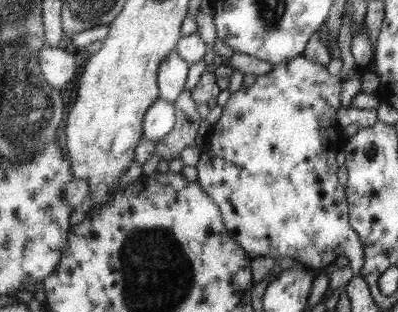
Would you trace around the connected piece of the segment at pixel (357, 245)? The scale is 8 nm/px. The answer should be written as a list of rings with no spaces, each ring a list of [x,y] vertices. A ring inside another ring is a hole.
[[[299,54],[287,63],[275,65],[269,73],[257,76],[251,86],[242,86],[235,93],[231,94],[227,103],[222,107],[220,119],[212,125],[206,144],[207,151],[200,151],[199,160],[196,164],[198,171],[196,181],[209,193],[211,199],[218,204],[226,224],[226,231],[234,237],[242,248],[245,248],[250,253],[251,257],[269,256],[277,260],[282,257],[291,257],[297,263],[315,268],[316,270],[324,270],[329,264],[334,263],[337,257],[345,255],[349,259],[348,265],[351,267],[354,275],[360,275],[365,261],[363,243],[361,243],[359,235],[351,229],[344,187],[337,181],[337,161],[335,161],[335,155],[339,153],[337,147],[342,147],[344,143],[343,129],[336,127],[336,151],[331,149],[331,139],[327,139],[327,135],[329,135],[327,133],[327,117],[335,117],[337,109],[342,107],[339,97],[343,84],[344,82],[340,80],[340,76],[331,75],[326,65],[313,63],[303,54]]]

